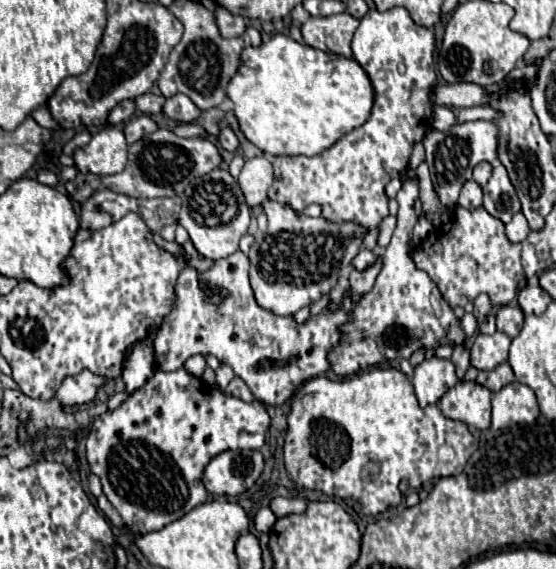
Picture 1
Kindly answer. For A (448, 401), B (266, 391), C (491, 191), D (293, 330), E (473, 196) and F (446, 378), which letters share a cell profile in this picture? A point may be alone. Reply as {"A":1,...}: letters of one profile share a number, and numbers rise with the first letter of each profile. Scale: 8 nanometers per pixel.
{"A":1,"B":2,"C":3,"D":2,"E":4,"F":5}

